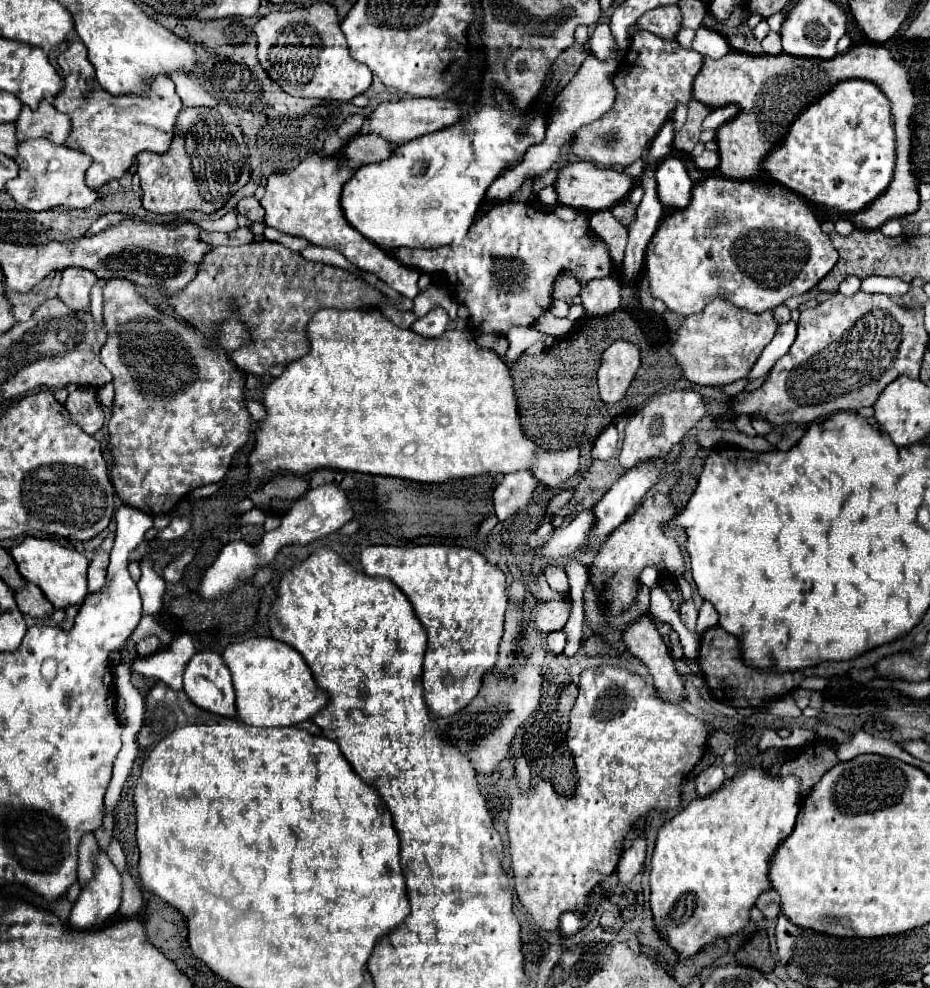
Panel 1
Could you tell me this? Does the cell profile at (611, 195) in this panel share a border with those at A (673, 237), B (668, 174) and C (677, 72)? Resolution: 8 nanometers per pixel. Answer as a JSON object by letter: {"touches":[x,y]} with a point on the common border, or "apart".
{"A":"apart","B":"apart","C":{"touches":[593,163]}}

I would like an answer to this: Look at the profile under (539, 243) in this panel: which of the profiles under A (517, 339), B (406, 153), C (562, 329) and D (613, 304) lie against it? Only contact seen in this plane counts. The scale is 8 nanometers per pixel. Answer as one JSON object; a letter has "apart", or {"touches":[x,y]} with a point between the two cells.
{"A":{"touches":[518,326]},"B":{"touches":[439,246]},"C":{"touches":[541,315]},"D":{"touches":[597,278]}}

